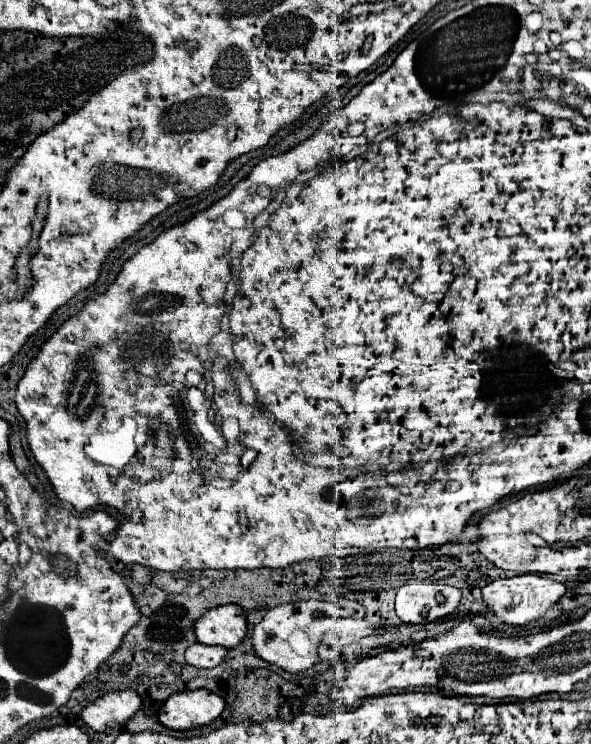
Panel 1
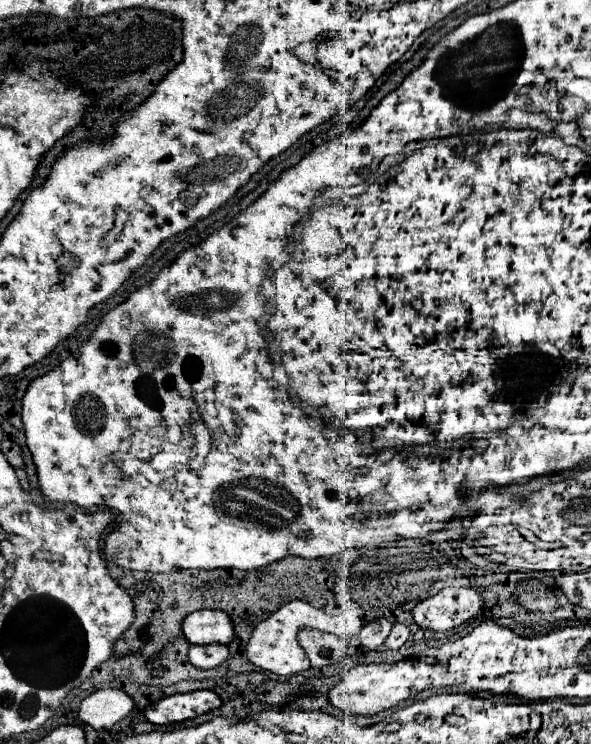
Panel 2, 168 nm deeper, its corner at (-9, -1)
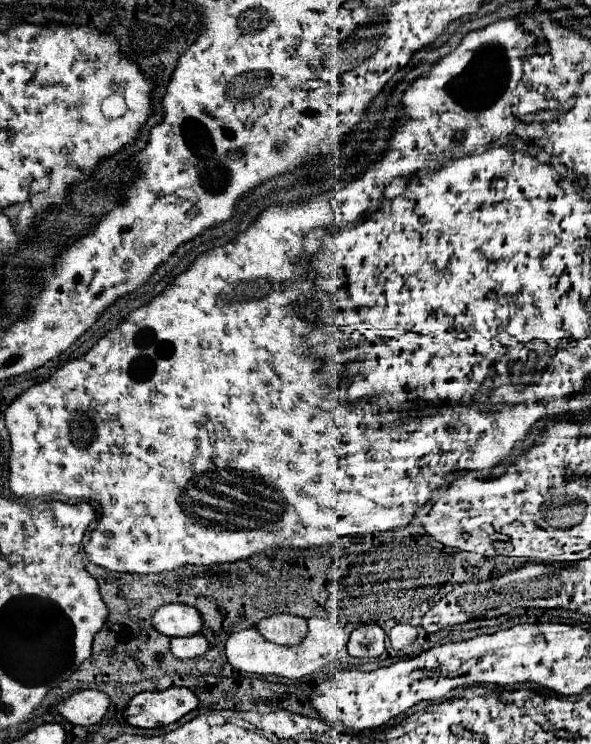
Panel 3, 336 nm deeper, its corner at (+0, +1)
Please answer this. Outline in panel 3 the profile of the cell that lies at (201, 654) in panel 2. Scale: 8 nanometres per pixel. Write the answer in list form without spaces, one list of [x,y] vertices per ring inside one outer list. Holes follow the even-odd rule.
[[[183,636],[183,638],[171,638],[171,652],[179,660],[193,660],[201,658],[209,650],[209,642],[205,636]]]

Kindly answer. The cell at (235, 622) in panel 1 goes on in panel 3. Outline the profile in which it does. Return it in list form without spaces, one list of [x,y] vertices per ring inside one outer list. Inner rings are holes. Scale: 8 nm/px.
[[[167,604],[153,614],[153,626],[155,630],[159,630],[169,638],[193,636],[193,634],[201,634],[203,618],[193,606]]]

